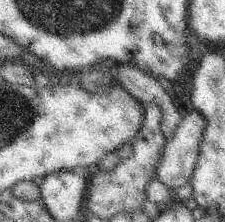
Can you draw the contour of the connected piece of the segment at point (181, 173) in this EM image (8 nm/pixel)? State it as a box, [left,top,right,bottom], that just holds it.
[155,109,207,189]

